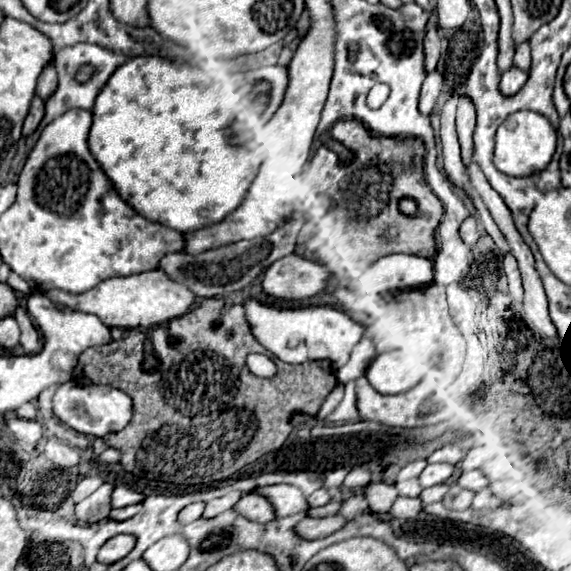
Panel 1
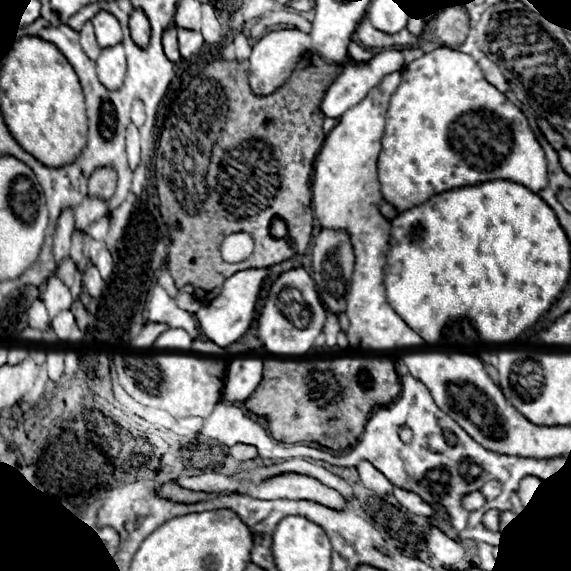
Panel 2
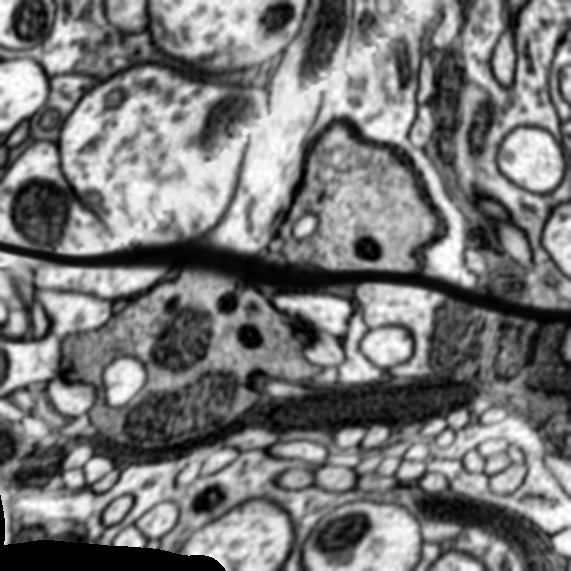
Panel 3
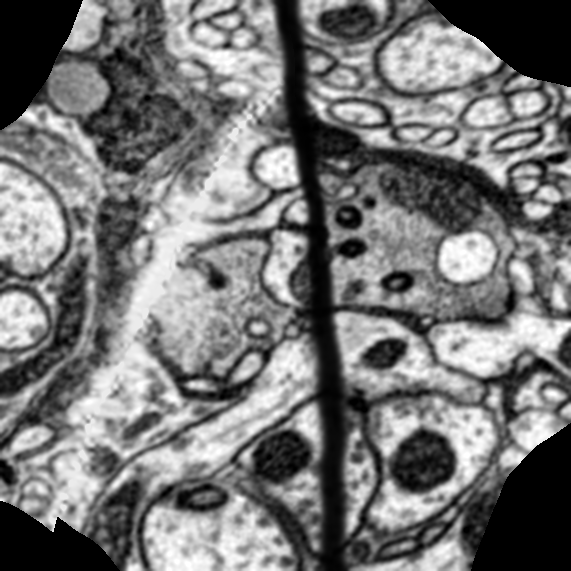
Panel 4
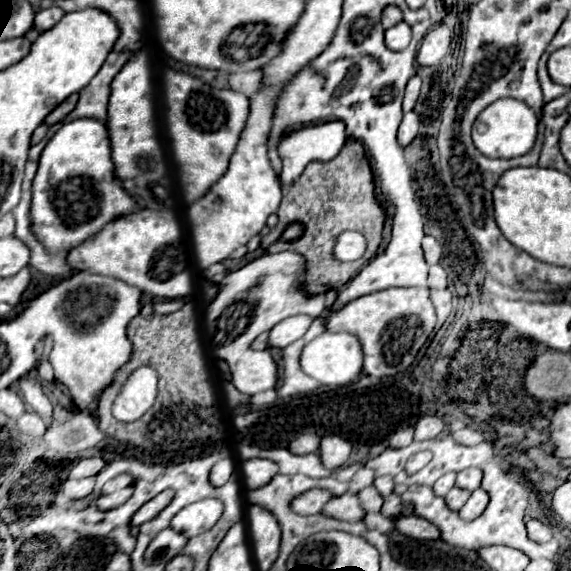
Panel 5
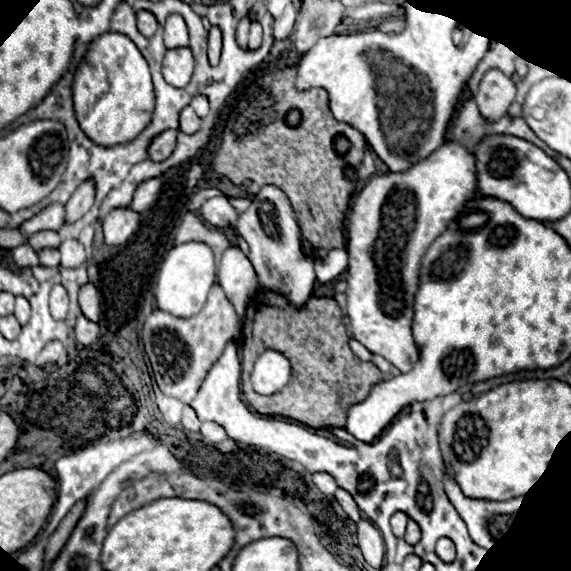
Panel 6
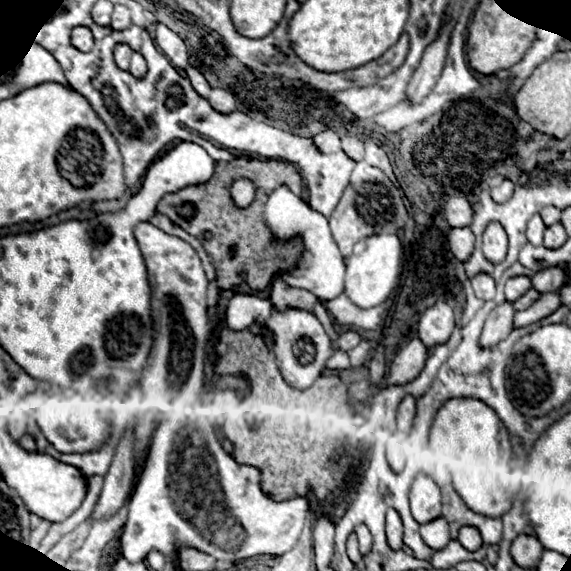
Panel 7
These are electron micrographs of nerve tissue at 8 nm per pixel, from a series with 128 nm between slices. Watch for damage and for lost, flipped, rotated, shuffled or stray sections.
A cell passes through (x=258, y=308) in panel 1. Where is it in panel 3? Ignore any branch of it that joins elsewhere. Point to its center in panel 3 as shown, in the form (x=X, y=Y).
(x=326, y=314)

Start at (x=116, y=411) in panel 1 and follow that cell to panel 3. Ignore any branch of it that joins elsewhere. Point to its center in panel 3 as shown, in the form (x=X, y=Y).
(x=76, y=399)

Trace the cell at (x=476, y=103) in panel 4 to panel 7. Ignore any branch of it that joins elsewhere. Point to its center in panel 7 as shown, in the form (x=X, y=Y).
(x=426, y=502)

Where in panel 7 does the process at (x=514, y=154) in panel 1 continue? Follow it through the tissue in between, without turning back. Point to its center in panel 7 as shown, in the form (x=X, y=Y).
(x=258, y=5)

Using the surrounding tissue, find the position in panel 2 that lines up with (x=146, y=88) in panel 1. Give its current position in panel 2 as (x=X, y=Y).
(x=534, y=263)

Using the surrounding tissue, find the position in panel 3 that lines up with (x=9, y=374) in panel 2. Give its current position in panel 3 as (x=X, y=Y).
(x=524, y=457)

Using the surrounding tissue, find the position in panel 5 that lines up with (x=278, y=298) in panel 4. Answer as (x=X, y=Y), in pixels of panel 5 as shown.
(x=296, y=248)

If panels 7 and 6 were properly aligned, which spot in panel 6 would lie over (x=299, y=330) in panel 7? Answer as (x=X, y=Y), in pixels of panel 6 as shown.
(x=271, y=228)

